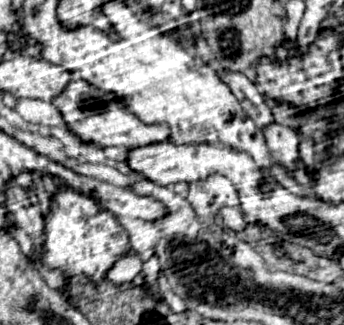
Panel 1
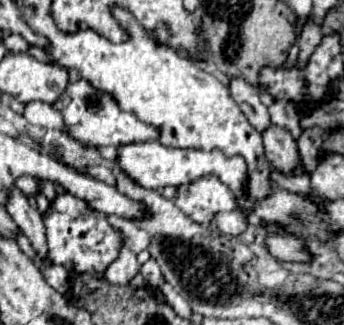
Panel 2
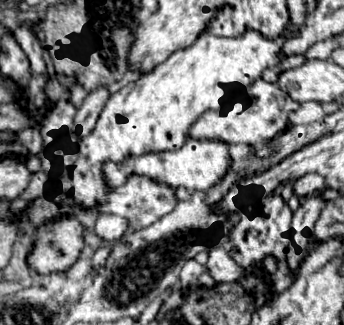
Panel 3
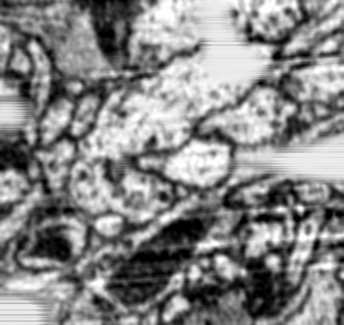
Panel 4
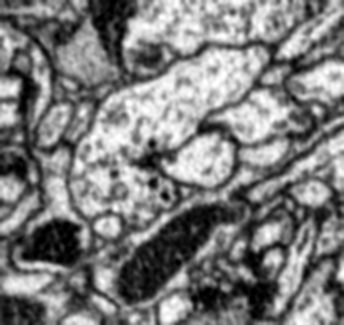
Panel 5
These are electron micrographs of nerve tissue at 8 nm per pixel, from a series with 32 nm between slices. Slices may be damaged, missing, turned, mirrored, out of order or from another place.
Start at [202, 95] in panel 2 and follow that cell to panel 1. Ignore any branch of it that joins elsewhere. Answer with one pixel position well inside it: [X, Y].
[149, 74]

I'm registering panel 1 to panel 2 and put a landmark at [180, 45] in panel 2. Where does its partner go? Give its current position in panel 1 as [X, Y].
[181, 41]

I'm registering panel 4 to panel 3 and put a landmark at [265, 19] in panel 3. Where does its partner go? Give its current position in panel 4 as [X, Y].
[271, 19]

